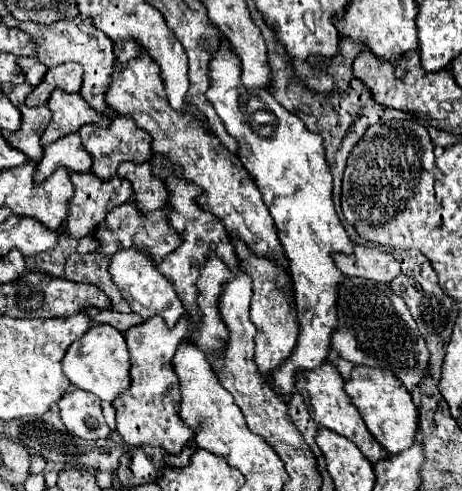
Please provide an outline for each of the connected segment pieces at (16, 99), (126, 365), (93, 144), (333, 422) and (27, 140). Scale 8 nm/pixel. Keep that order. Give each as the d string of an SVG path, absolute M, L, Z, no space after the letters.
M24 82L24 84L20 84L20 86L10 86L8 92L6 92L6 96L18 106L18 104L24 102L24 98L26 98L30 92L32 92L32 86Z
M92 326L80 340L72 342L62 358L62 370L68 380L80 388L96 394L100 400L114 402L130 386L130 354L126 350L124 334L112 326Z
M114 116L110 128L96 128L92 124L86 124L80 128L80 136L82 142L86 146L86 150L92 154L94 164L92 164L92 172L102 178L108 180L110 176L116 174L118 164L124 160L132 160L132 162L144 162L152 158L152 150L150 150L150 142L152 138L148 136L148 132L144 132L140 126L136 126L136 122L130 116Z
M324 362L320 368L312 370L312 372L298 372L296 374L296 390L302 396L308 396L310 402L310 416L316 424L334 430L346 438L350 438L364 456L368 456L368 460L372 464L376 464L382 458L388 458L388 452L374 440L374 436L368 432L358 408L352 404L352 398L344 392L344 378L340 376L340 372L336 370L336 366L332 362Z
M26 104L18 106L22 114L22 126L16 132L2 132L6 142L14 146L16 150L24 152L30 160L42 158L42 146L40 146L40 136L44 128L48 126L52 112L48 112L48 106L36 106L28 108Z

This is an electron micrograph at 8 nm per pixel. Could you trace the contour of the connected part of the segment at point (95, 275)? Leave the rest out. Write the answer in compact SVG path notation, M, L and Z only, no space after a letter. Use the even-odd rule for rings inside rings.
M98 252L86 253L79 258L78 254L72 254L66 262L66 276L64 278L74 280L74 282L94 284L112 300L114 310L132 312L132 308L128 308L128 302L124 300L124 296L120 296L120 290L116 288L116 284L112 284L108 264L110 264L110 258L100 256Z

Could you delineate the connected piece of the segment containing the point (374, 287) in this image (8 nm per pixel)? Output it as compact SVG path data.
M342 276L338 284L336 310L338 326L332 334L332 346L338 350L338 354L352 364L390 370L412 394L424 378L430 352L420 336L412 312L408 312L408 304L404 304L404 300L400 300L400 296L396 296L388 284Z

